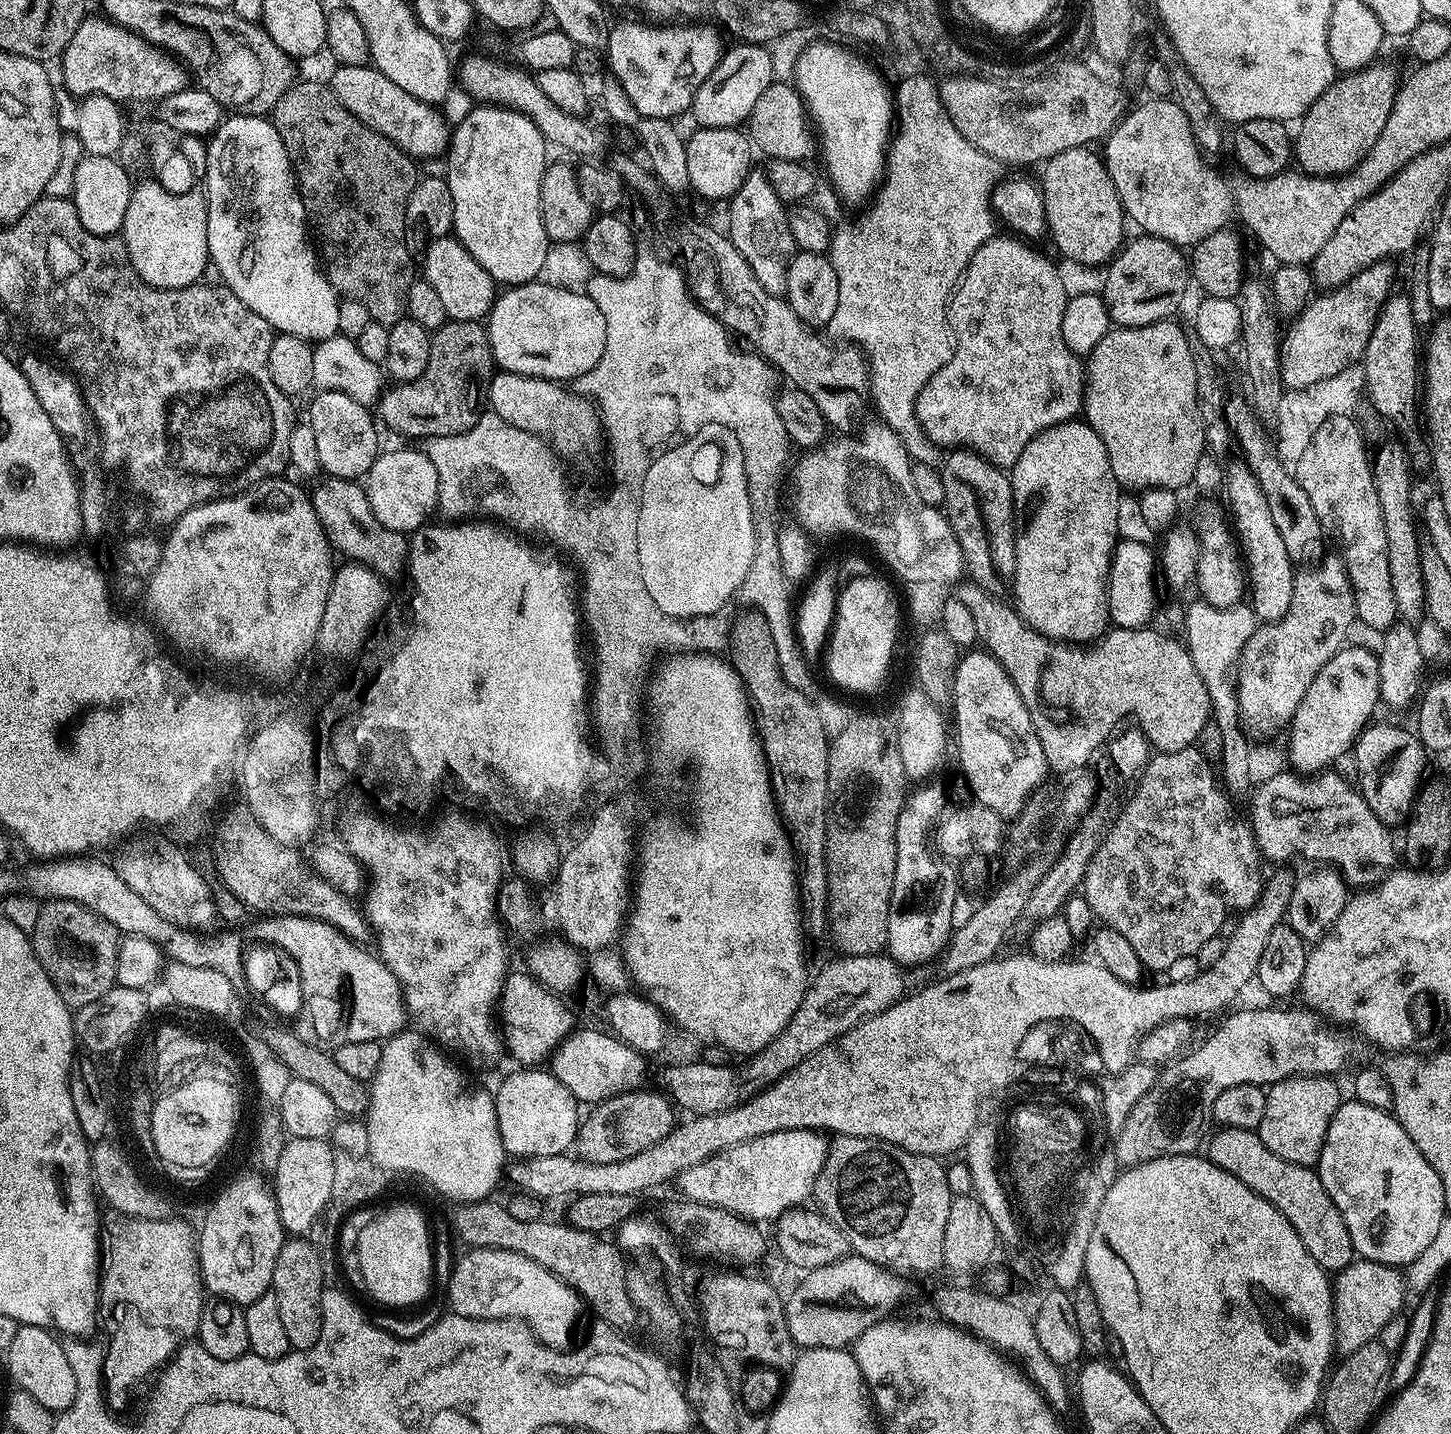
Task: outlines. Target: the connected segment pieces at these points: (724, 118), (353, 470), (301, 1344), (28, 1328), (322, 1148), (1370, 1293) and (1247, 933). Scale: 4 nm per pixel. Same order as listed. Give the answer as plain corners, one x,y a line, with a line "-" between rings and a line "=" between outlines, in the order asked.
743,42
735,45
723,53
718,66
698,86
694,94
694,102
690,109
690,116
701,128
735,128
743,125
748,119
750,110
754,110
754,102
758,102
762,90
774,83
772,76
772,56
769,49
763,44
746,44
=
341,392
315,393
312,405
308,408
306,422
314,430
314,439
318,441
318,462
329,477
338,480
355,480
367,477
370,466
374,466
376,457
382,451
380,436
376,433
376,424
372,421
369,405
354,402
=
308,1238
285,1239
274,1266
274,1278
270,1291
278,1298
278,1311
286,1338
290,1338
290,1349
305,1352
318,1342
322,1334
322,1294
326,1277
322,1274
322,1262
318,1262
318,1247
=
21,1324
10,1342
6,1359
8,1372
19,1391
32,1395
37,1402
42,1402
46,1410
57,1414
65,1412
76,1397
76,1379
74,1370
70,1370
70,1361
64,1353
63,1343
47,1328
33,1324
=
291,1137
278,1158
274,1179
276,1205
285,1233
311,1233
312,1223
333,1203
338,1188
337,1153
328,1140
=
1363,1258
1353,1259
1341,1272
1335,1273
1332,1285
1332,1310
1334,1313
1334,1323
1336,1325
1336,1339
1334,1348
1337,1353
1347,1354
1358,1350
1358,1346
1366,1346
1366,1342
1377,1339
1382,1330
1382,1326
1386,1326
1386,1322
1394,1316
1401,1315
1400,1308
1406,1304
1404,1294
1404,1277
1393,1265
1379,1264
1373,1260
=
1288,866
1277,868
1280,869
1269,880
1267,877
1263,881
1259,896
1247,905
1249,908
1241,914
1236,929
1230,934
1227,933
1222,958
1201,967
1197,976
1172,980
1169,984
1158,985
1157,988
1138,988
1135,983
1119,981
1099,962
1091,960
1091,964
1088,960
1072,960
1073,958
1042,962
1031,954
1001,955
980,965
949,971
948,976
926,985
921,992
916,992
913,996
905,995
876,1015
861,1020
848,1032
810,1054
785,1076
778,1078
756,1095
749,1096
736,1107
708,1116
693,1115
685,1124
684,1121
677,1123
676,1127
670,1130
670,1134
662,1138
662,1142
654,1142
654,1146
642,1150
642,1154
634,1154
634,1158
622,1158
622,1162
595,1164
572,1154
525,1159
524,1168
516,1172
520,1179
519,1187
523,1191
533,1192
545,1202
551,1202
555,1196
572,1198
607,1192
639,1197
640,1192
647,1188
656,1188
667,1180
673,1181
690,1166
696,1166
698,1162
716,1152
759,1136
799,1128
810,1128
837,1136
865,1136
871,1140
884,1140
919,1156
952,1156
961,1151
956,1144
964,1145
965,1132
971,1128
978,1097
987,1089
994,1089
996,1084
1004,1085
1010,1075
1014,1046
1032,1021
1053,1015
1081,1019
1080,1031
1092,1032
1092,1036
1096,1036
1099,1041
1095,1051
1104,1063
1103,1071
1114,1073
1122,1071
1132,1063
1138,1041
1149,1030
1170,1020
1197,1018
1196,1016
1204,1016
1207,1012
1223,1013
1232,1006
1227,1004
1234,1003
1236,995
1248,983
1253,983
1258,958
1262,958
1262,949
1270,938
1270,930
1285,923
1288,915
1288,903
1294,894
1297,877
1292,876

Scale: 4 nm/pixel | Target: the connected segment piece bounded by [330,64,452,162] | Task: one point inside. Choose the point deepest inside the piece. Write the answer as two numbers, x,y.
418,128

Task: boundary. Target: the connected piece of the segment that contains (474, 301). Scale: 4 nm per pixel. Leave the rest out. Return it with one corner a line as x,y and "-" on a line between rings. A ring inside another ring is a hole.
455,235
439,236
437,240
432,241
424,249
422,259
423,279
428,280
430,286
434,286
435,292
440,295
449,320
480,322
492,311
498,295
498,285
489,272
478,263
478,258
474,258
474,254
470,254
470,250
466,250
466,246
462,246
462,242
457,240

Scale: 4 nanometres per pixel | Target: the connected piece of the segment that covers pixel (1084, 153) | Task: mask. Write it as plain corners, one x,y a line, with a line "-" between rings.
1091,147
1071,148
1054,154
1043,161
1044,173
1038,179
1038,187
1044,199
1044,222
1047,231
1052,231
1052,240
1056,248
1068,260
1076,264
1107,265
1115,257
1125,243
1124,224
1126,213
1118,198
1118,190
1114,190
1114,182
1099,155
1092,153

